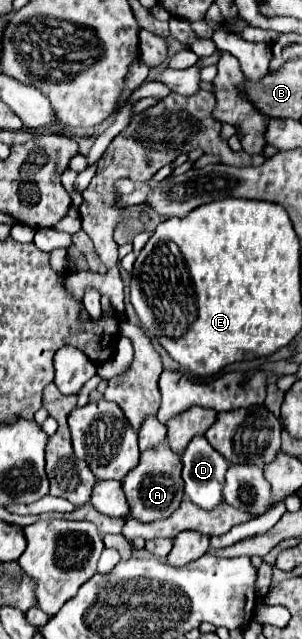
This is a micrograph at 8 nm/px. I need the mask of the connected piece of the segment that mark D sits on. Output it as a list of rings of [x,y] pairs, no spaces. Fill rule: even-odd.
[[[193,438],[181,460],[185,496],[203,510],[215,510],[215,506],[223,504],[223,484],[229,464],[211,448],[207,438]]]

